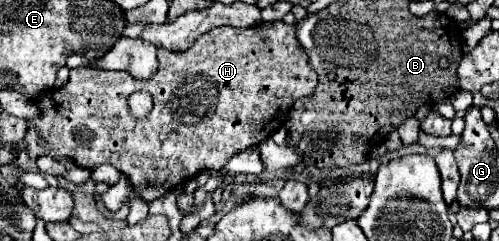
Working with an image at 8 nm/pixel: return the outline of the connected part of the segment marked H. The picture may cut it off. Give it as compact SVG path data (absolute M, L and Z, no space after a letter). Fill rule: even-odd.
M283 20L279 22L261 22L257 26L251 26L251 28L233 28L233 26L219 26L219 28L213 28L209 32L205 32L203 36L199 36L199 40L195 40L195 44L183 52L169 52L167 48L161 48L157 52L157 58L159 58L159 68L155 72L155 76L151 76L151 80L135 80L131 78L127 72L109 72L109 70L99 70L99 68L73 68L71 70L71 76L69 76L69 82L61 88L51 88L47 92L41 92L33 102L35 106L39 106L39 116L35 118L27 118L27 136L25 136L25 150L31 158L39 158L39 156L51 156L53 160L61 160L63 156L69 156L75 160L75 164L83 166L83 168L89 168L93 170L95 166L99 164L111 164L115 166L121 174L125 174L129 178L129 182L133 184L133 188L137 190L137 194L141 198L145 198L147 202L159 198L159 196L165 196L171 188L179 186L185 182L185 178L193 178L197 176L201 170L209 168L209 170L219 170L223 168L223 164L237 152L243 152L251 146L257 146L259 142L263 142L269 134L273 134L279 126L285 124L287 120L287 114L293 106L295 100L303 98L303 96L309 96L315 86L317 86L317 74L315 70L309 66L309 60L307 60L307 54L303 52L303 46L299 44L297 36L295 36L295 26L289 26L285 24ZM137 90L147 90L151 96L153 96L153 110L147 118L133 118L127 110L127 98L129 94L137 92ZM37 140L43 140L43 144L39 146Z

